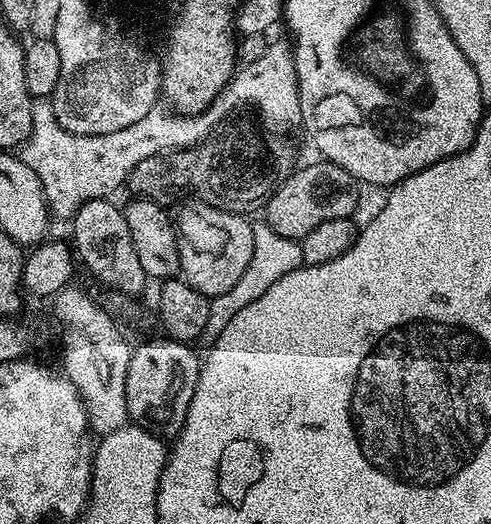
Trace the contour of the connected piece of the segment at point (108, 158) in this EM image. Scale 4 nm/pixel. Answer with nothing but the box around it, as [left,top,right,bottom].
[19,43,301,218]

